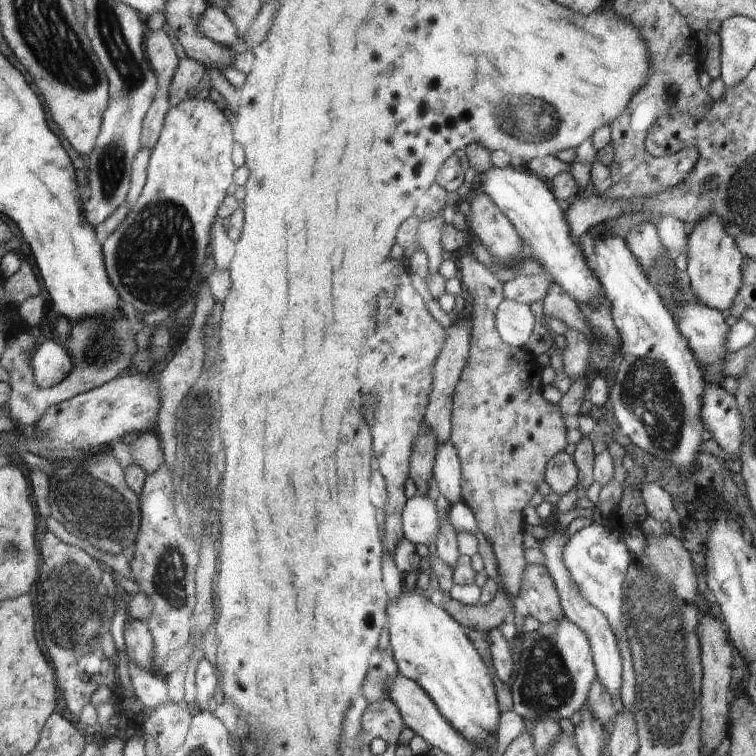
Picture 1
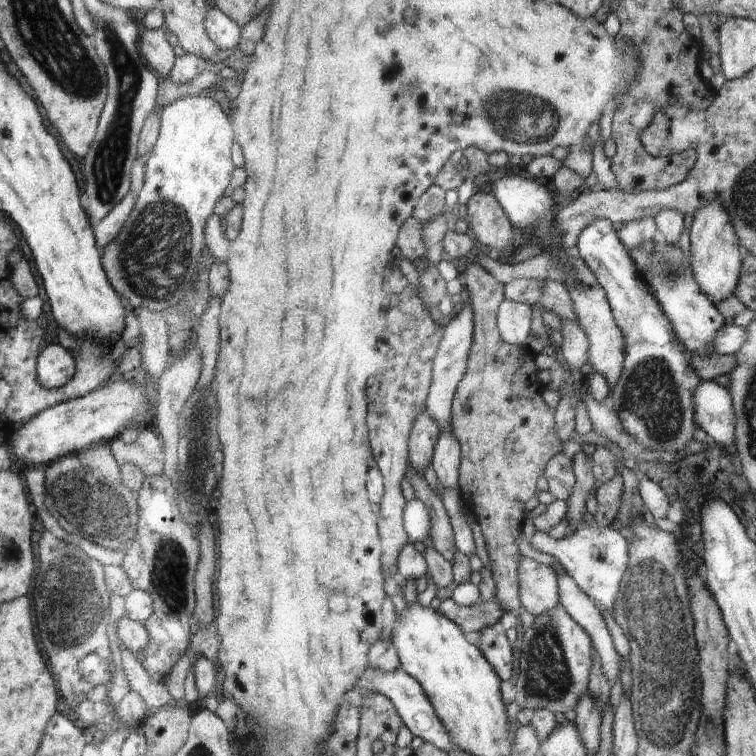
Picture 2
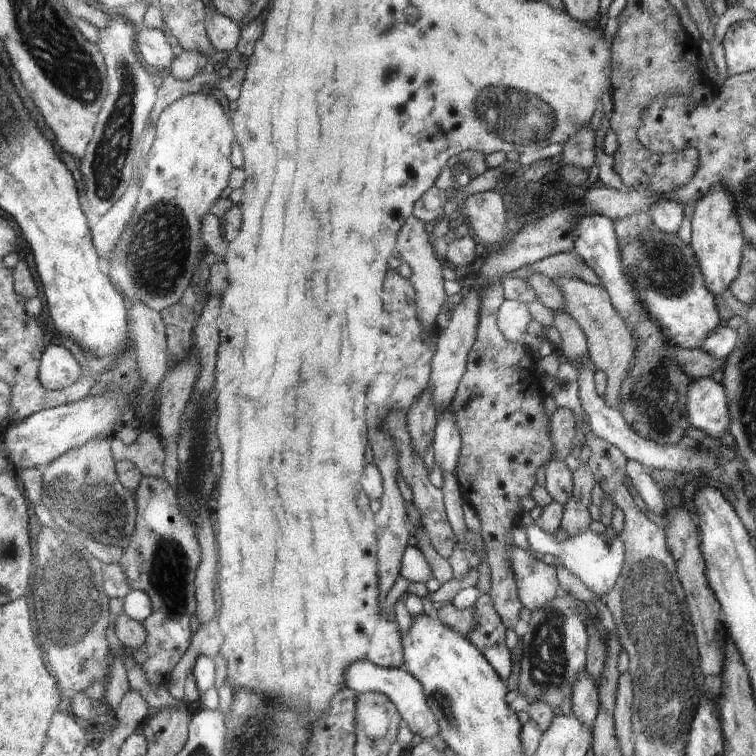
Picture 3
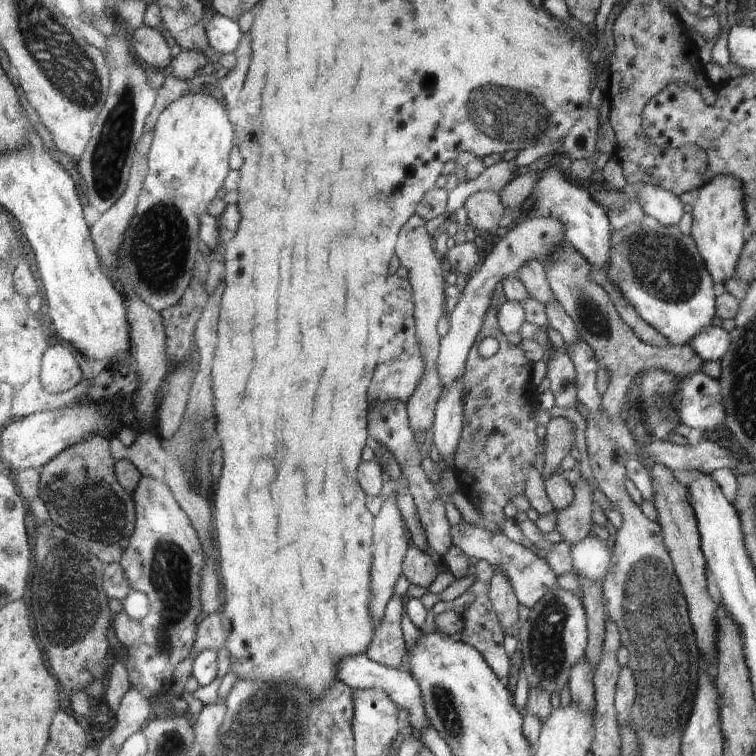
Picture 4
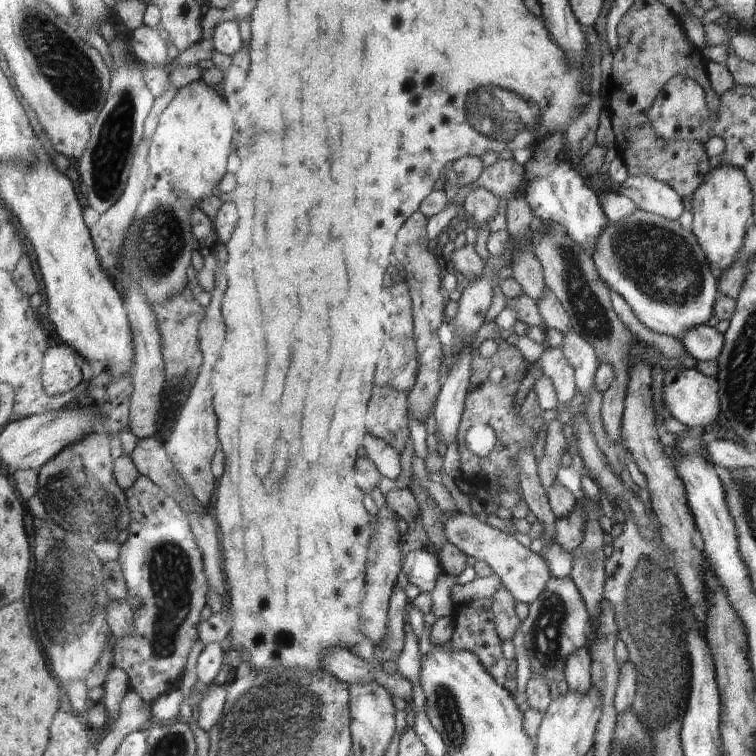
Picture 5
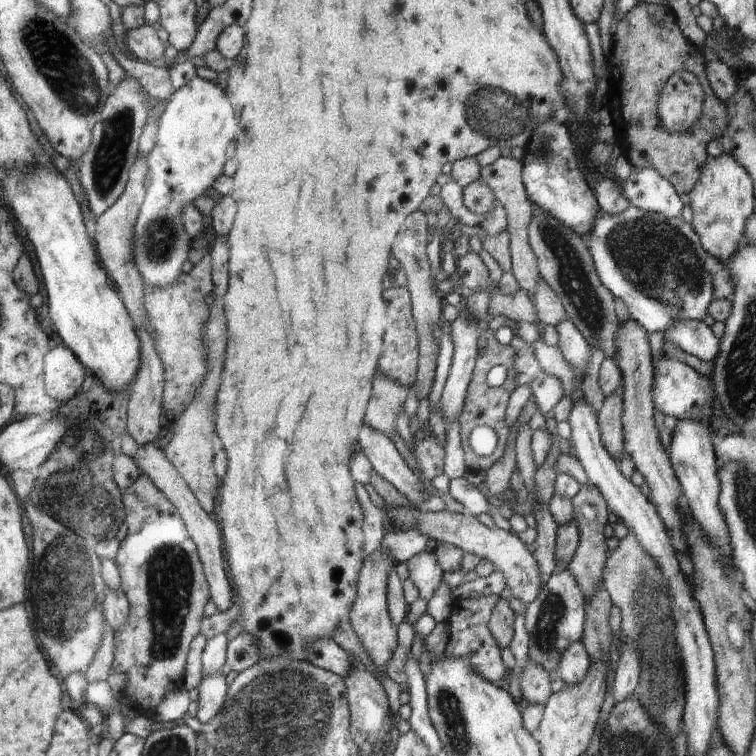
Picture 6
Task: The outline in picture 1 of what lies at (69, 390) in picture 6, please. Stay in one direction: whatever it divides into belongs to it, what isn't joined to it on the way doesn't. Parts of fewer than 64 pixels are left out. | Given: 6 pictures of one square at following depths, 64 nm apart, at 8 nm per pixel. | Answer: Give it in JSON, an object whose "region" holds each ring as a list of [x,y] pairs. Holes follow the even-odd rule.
{"region":[[[47,340],[33,356],[35,379],[41,387],[52,388],[64,382],[75,369],[67,347],[55,340]]]}

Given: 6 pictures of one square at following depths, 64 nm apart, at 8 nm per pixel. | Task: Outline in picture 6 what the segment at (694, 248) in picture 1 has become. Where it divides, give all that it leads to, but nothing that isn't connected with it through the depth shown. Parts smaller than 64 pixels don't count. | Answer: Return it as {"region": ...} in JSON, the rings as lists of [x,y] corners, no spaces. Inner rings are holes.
{"region":[[[728,150],[719,156],[708,158],[699,181],[688,192],[689,205],[693,212],[691,226],[708,254],[726,262],[738,250],[746,220],[754,212],[754,192],[748,170],[740,166],[740,162],[736,162],[736,158]]]}

